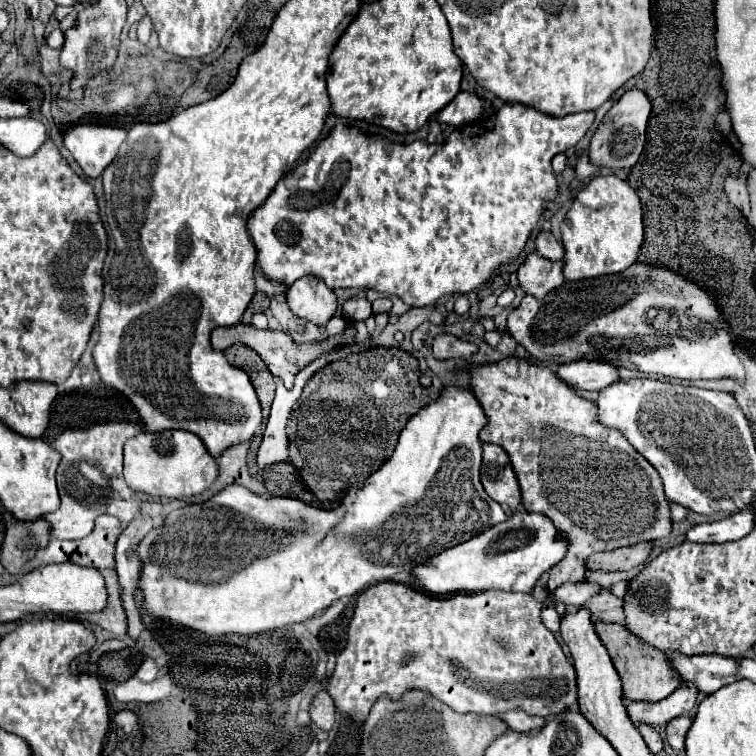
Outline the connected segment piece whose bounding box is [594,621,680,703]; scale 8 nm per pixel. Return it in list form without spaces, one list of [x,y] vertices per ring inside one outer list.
[[[596,623],[596,633],[604,647],[610,653],[610,659],[616,667],[616,671],[622,677],[624,685],[624,697],[630,701],[660,701],[666,695],[670,695],[678,685],[680,685],[680,675],[672,669],[672,661],[668,661],[666,653],[646,645],[638,637],[634,637],[626,627],[616,625],[616,623]]]

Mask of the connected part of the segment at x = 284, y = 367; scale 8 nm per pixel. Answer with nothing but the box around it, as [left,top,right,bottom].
[210,323,356,389]

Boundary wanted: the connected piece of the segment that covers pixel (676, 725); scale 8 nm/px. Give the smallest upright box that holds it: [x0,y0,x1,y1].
[666,717,692,749]

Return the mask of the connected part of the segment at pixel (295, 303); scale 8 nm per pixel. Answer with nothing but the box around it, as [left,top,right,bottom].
[286,275,336,325]

